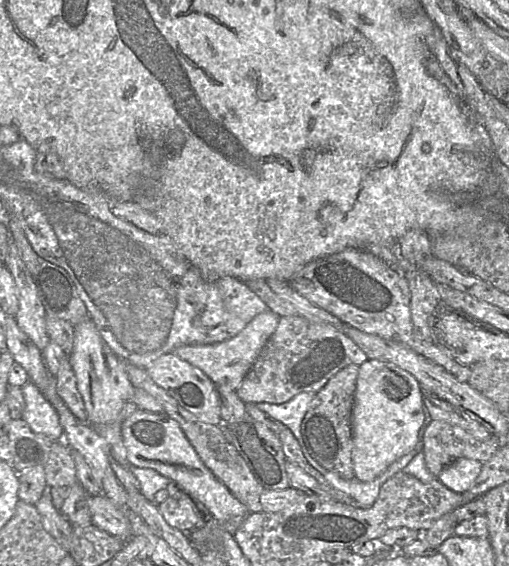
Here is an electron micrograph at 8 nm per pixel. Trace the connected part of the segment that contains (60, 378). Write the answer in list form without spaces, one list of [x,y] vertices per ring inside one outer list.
[[[65,356],[55,378],[57,382],[57,393],[68,409],[79,422],[87,422],[84,401],[77,388],[77,381],[70,361],[70,356]]]

